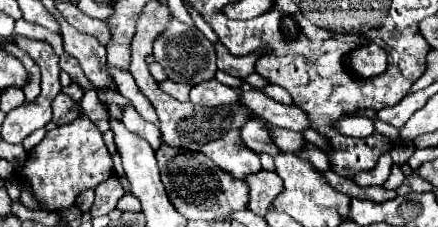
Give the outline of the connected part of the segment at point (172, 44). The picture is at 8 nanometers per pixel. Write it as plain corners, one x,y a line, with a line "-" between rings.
176,19
170,21
168,29
154,43
154,59
164,67
172,81
192,81
194,85
214,77
216,73
216,53
214,45
198,31

